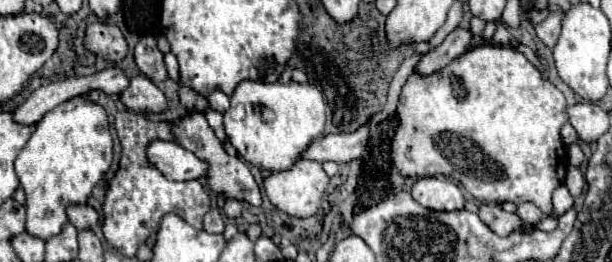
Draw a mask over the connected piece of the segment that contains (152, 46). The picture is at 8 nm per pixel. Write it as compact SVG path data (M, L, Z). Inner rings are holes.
M147 34L137 42L135 64L153 82L165 82L169 78L163 62L163 52L157 48L157 40L153 34Z

